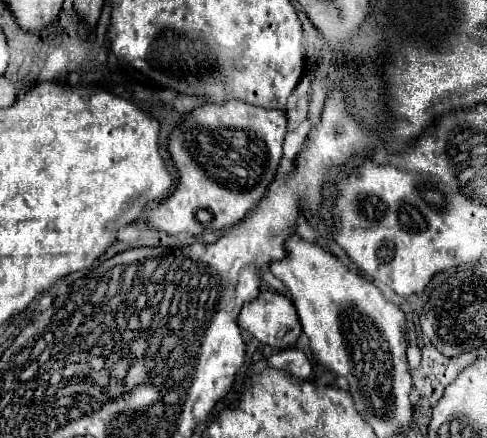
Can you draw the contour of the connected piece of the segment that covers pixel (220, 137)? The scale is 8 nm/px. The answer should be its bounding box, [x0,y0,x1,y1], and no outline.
[145,100,285,236]

